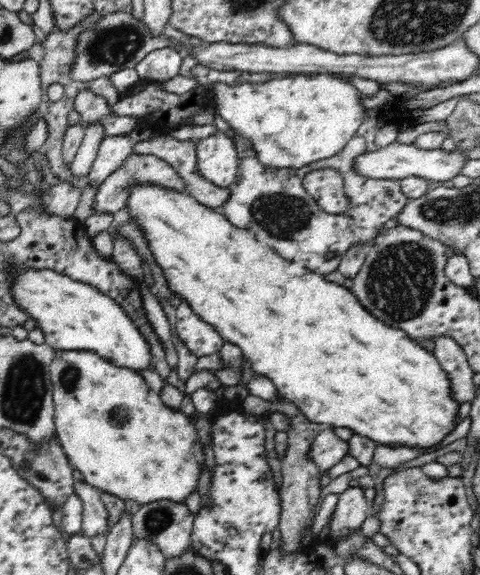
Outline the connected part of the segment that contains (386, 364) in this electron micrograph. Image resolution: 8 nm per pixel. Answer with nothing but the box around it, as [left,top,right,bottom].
[125,183,460,448]

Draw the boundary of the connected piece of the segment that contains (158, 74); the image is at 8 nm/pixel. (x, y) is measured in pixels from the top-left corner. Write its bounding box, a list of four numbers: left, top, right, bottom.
[135,48,182,82]

